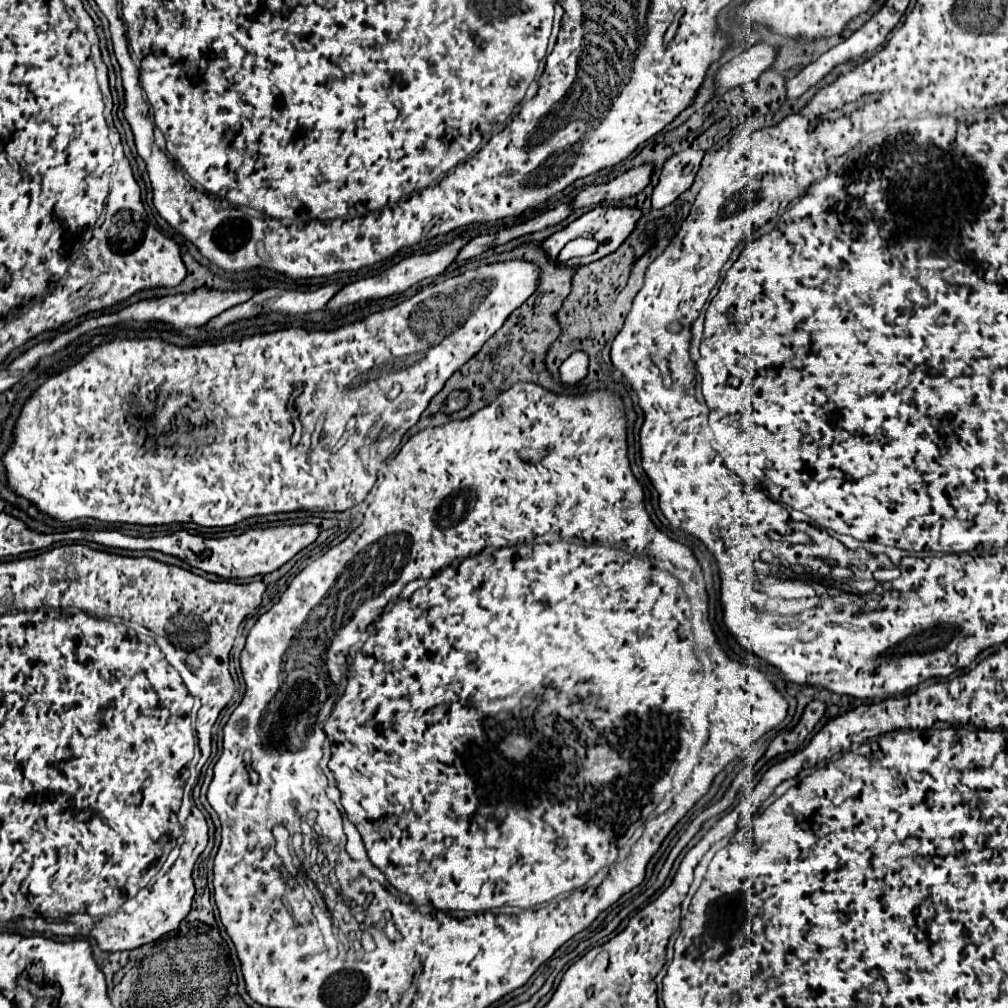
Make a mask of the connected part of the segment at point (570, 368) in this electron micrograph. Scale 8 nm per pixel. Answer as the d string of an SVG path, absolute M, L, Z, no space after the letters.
M574 351L560 365L560 383L562 385L576 385L586 375L588 375L588 355L584 351Z

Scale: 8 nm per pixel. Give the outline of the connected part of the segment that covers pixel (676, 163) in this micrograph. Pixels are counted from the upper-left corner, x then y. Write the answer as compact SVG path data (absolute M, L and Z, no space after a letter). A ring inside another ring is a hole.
M686 149L686 151L680 151L678 155L672 155L672 159L664 161L662 175L652 193L654 209L662 209L670 205L694 183L702 157L704 157L702 151Z

